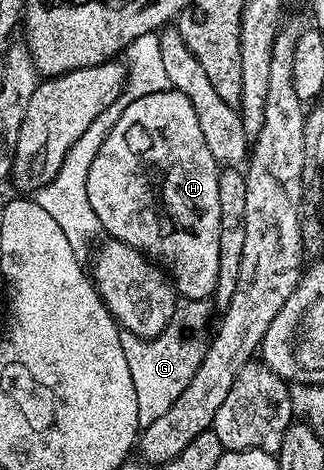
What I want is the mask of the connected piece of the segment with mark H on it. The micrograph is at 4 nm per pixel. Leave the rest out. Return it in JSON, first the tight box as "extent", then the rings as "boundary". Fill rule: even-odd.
{"extent":[88,89,220,299],"boundary":[[[176,89],[164,92],[152,92],[152,96],[140,96],[116,120],[112,132],[100,144],[100,152],[96,152],[96,160],[92,160],[92,168],[88,168],[88,204],[92,204],[92,212],[96,212],[99,227],[106,230],[115,242],[123,242],[145,254],[153,260],[168,275],[174,284],[175,291],[182,298],[209,299],[216,288],[216,272],[220,268],[220,184],[218,183],[219,164],[204,141],[204,132],[200,129],[200,120],[196,120],[196,108],[192,108],[192,100]]]}

